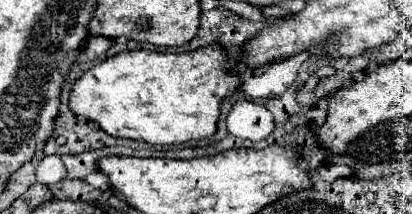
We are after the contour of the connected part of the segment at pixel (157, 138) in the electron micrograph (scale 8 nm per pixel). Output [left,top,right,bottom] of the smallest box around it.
[70,43,242,145]

